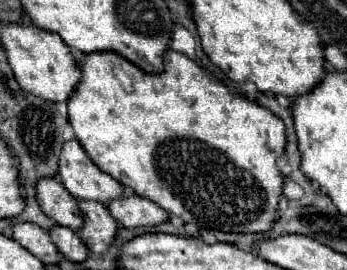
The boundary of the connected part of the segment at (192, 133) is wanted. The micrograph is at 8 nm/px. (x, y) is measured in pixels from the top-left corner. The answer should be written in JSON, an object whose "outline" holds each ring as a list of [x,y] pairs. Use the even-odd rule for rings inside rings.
{"outline":[[[174,50],[164,54],[166,70],[156,76],[142,72],[114,52],[86,54],[80,66],[82,80],[68,100],[68,118],[76,138],[100,170],[188,224],[236,234],[266,234],[272,230],[284,188],[276,160],[284,156],[286,132],[278,116],[214,82],[194,60]]]}

